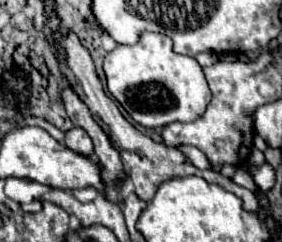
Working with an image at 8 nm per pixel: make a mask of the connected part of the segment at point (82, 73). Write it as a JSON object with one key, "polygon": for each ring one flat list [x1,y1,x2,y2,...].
{"polygon":[[62,34,62,40,66,40,66,56,68,56,68,62,66,62,66,68,60,68,62,70,62,76,66,78,66,82,82,96,82,100,88,104,90,112,94,114,94,118,104,124,114,148,118,148,120,156,122,156,122,164,124,168,128,170,130,174,130,180,134,184,134,192,140,200,144,202,150,202,158,190,158,186,164,182,164,180,172,180,172,178,178,178,178,176,190,176,190,174,196,174,196,176,202,176,204,174,218,174,214,170,198,170,196,166,192,166,184,154,176,148,170,148,166,144,156,144,152,138,140,134,122,114,120,110,114,106,114,102,106,96,100,80,98,80,98,74,94,70,94,62,88,54,88,50,78,42,78,38,74,34]]}

